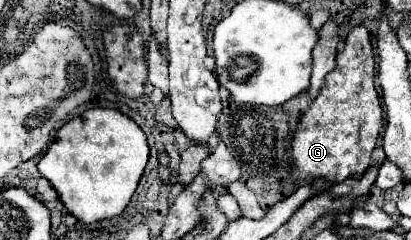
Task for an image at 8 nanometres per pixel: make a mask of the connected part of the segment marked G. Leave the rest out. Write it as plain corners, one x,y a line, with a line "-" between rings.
364,24
352,28
344,48
336,56
336,68
326,76
326,84
302,114
292,140
294,178
324,178
326,182
342,182
348,176
362,176
372,164
372,150
384,126
382,104
374,86
376,58
370,34

